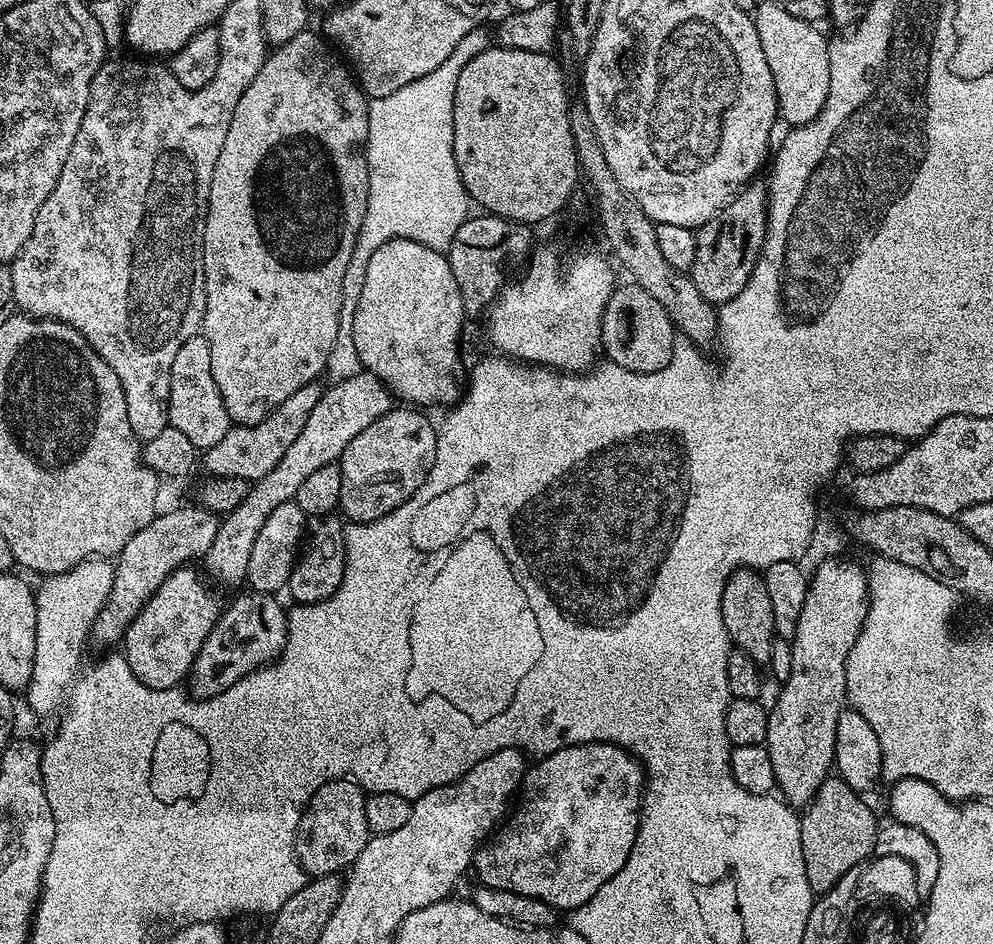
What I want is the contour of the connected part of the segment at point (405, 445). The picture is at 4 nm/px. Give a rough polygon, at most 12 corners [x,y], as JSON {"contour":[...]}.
{"contour":[[412,406],[340,455],[339,511],[374,522],[415,494],[438,428]]}

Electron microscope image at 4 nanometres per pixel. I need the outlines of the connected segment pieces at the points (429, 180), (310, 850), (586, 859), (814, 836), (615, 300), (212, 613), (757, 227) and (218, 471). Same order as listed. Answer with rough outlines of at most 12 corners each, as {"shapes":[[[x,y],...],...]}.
{"shapes":[[[470,30],[438,70],[368,105],[368,209],[326,369],[354,347],[366,265],[391,240],[447,253],[470,215],[454,158]],[[331,780],[296,831],[309,877],[343,873],[370,835],[365,791]],[[570,744],[477,847],[485,888],[590,902],[626,866],[644,766]],[[839,774],[798,820],[806,878],[829,892],[877,851],[876,816]],[[635,282],[612,289],[602,352],[631,372],[670,362],[678,332]],[[174,570],[124,635],[127,671],[183,685],[222,600]],[[753,182],[695,229],[690,275],[719,306],[760,256],[768,189]],[[321,385],[302,386],[262,422],[229,428],[203,453],[216,478],[255,482],[302,434]]]}

